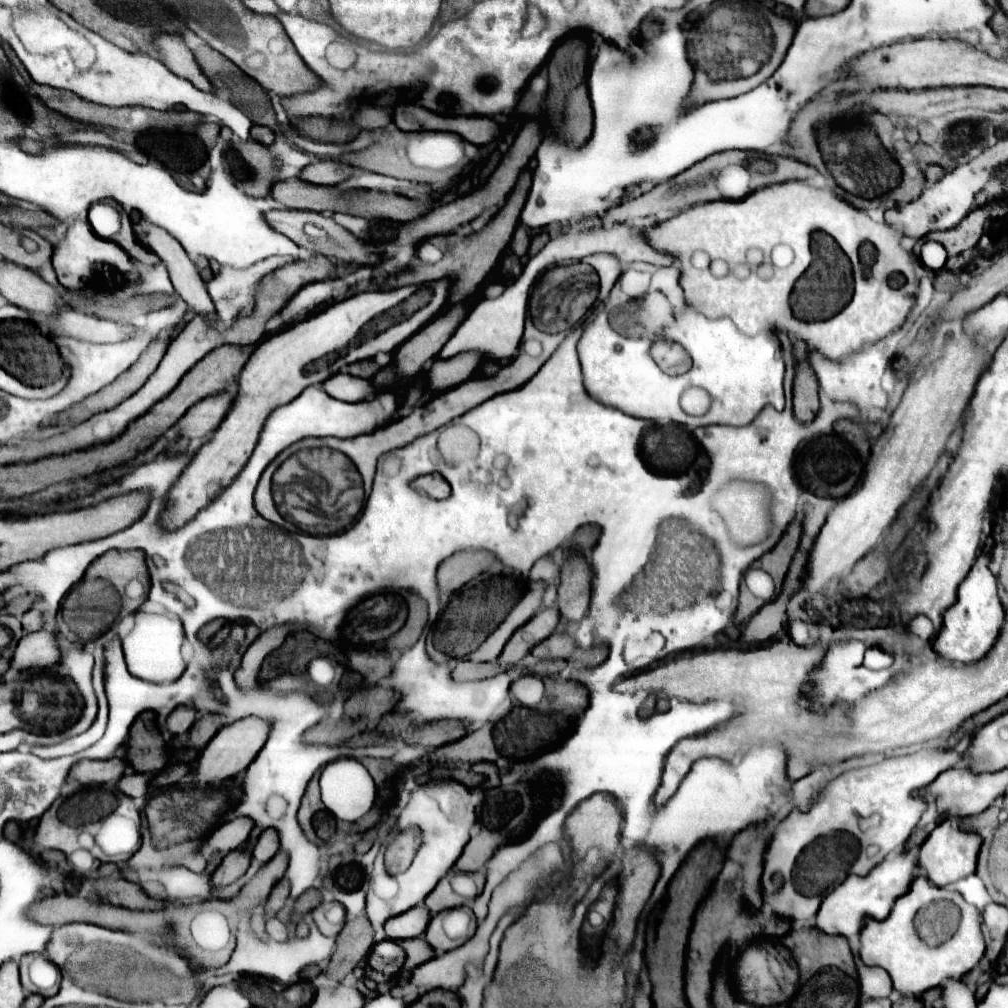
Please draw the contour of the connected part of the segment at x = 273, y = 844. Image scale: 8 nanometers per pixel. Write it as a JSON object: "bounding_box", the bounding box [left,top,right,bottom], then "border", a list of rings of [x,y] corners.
{"bounding_box":[251,828,279,864],"border":[[[269,828],[269,830],[265,830],[265,832],[259,836],[259,840],[257,840],[251,856],[253,856],[253,860],[257,860],[259,864],[265,864],[265,862],[269,862],[269,860],[275,856],[277,850],[279,850],[279,836],[277,836],[277,832],[275,832],[273,828]]]}

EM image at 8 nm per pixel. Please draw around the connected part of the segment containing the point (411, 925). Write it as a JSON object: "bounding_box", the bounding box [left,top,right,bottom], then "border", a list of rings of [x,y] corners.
{"bounding_box":[385,906,431,940],"border":[[[417,906],[409,912],[403,912],[401,916],[393,916],[385,922],[385,934],[389,940],[407,940],[417,938],[425,932],[425,926],[429,924],[431,916],[425,906]]]}

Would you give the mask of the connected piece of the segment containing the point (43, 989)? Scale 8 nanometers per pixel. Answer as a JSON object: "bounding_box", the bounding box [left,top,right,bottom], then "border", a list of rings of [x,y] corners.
{"bounding_box":[19,954,61,998],"border":[[[43,954],[23,956],[19,968],[21,968],[21,984],[27,994],[41,994],[43,998],[49,998],[59,992],[61,972]]]}

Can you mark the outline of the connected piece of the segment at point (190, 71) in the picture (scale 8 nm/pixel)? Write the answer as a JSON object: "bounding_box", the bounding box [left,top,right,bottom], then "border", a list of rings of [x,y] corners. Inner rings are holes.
{"bounding_box":[157,34,213,92],"border":[[[165,34],[165,36],[157,36],[157,54],[163,58],[163,64],[177,76],[189,80],[193,86],[197,86],[203,92],[213,92],[211,82],[207,80],[207,76],[201,72],[195,56],[191,54],[191,50],[185,46],[185,42],[179,36],[173,34]]]}

